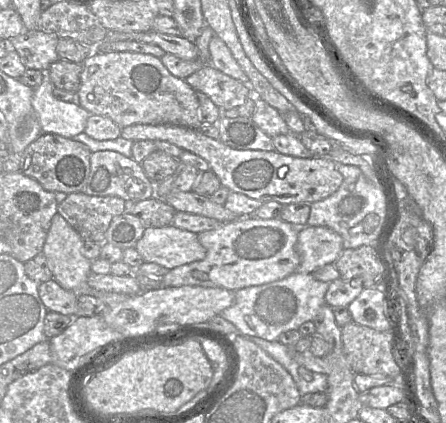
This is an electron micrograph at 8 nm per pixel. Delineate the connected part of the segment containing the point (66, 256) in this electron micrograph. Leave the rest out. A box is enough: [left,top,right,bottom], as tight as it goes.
[42,213,129,305]

